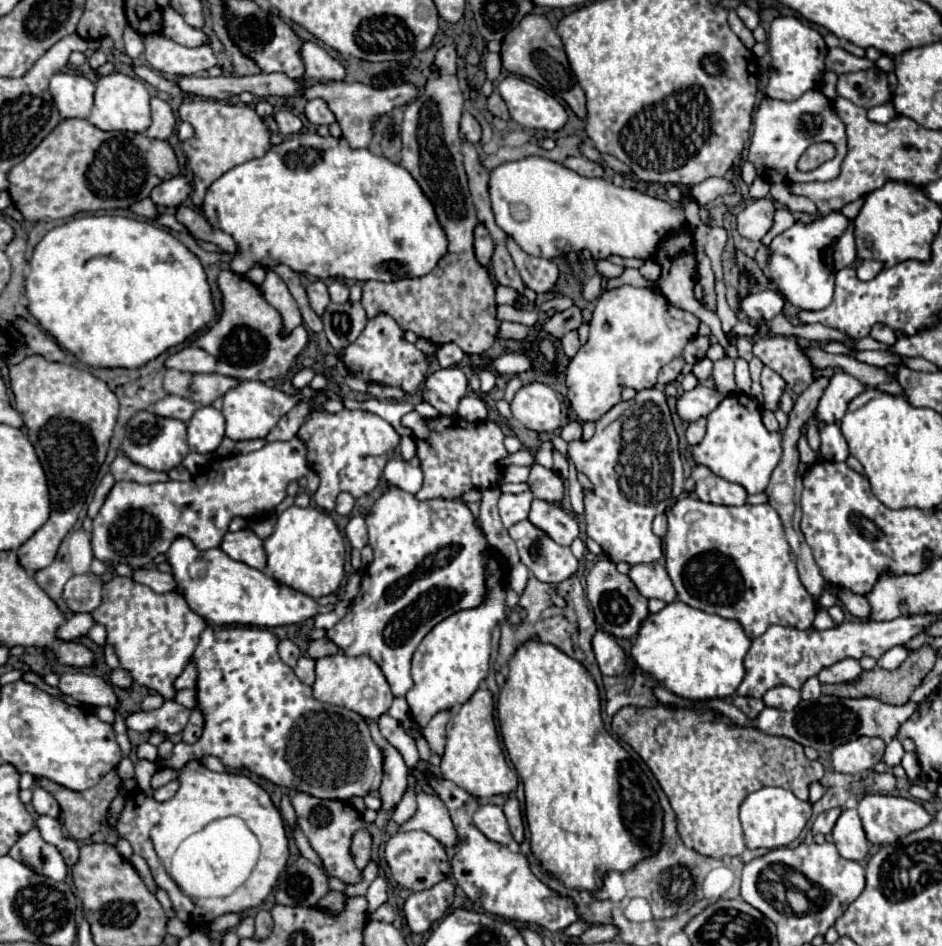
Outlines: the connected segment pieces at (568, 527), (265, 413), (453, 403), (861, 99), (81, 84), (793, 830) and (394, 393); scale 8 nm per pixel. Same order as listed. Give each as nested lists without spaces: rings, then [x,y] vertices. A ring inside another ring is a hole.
[[[533,500],[529,520],[561,546],[569,546],[579,534],[579,524],[575,516],[567,514],[561,506],[553,506],[543,500]]]
[[[243,380],[239,386],[231,388],[223,396],[223,416],[225,416],[225,436],[231,440],[251,440],[251,438],[265,438],[283,418],[297,400],[293,396],[283,394],[277,388],[267,386],[261,380]]]
[[[453,366],[453,368],[437,368],[435,372],[431,372],[425,378],[425,384],[423,384],[423,390],[421,390],[423,400],[427,404],[431,404],[433,408],[437,408],[441,416],[455,416],[457,414],[457,404],[465,394],[467,394],[467,378],[465,378],[463,370],[457,368],[457,366]]]
[[[871,68],[869,72],[841,74],[837,82],[837,94],[853,104],[861,104],[867,110],[885,104],[891,98],[887,74],[879,68]]]
[[[59,72],[49,82],[49,92],[63,118],[87,118],[93,106],[93,82],[79,74]]]
[[[761,788],[749,794],[741,804],[741,824],[747,848],[781,848],[789,846],[811,818],[811,804],[799,800],[785,788]]]
[[[371,382],[367,386],[367,394],[377,400],[401,400],[405,396],[405,392],[399,386],[383,386],[383,384],[375,384],[375,382]]]

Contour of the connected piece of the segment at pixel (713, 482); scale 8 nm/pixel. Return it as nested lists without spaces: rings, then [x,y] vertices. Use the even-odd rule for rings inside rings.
[[[695,464],[693,472],[691,472],[691,478],[697,484],[695,494],[703,502],[725,504],[725,506],[741,506],[747,500],[745,488],[741,488],[739,484],[731,484],[731,482],[719,478],[707,466]]]

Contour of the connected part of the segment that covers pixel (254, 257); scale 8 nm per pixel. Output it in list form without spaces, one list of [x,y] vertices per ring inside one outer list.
[[[301,132],[295,138],[285,140],[281,146],[273,146],[271,152],[267,152],[263,158],[249,160],[245,164],[239,164],[225,172],[219,180],[215,180],[205,196],[205,218],[209,220],[211,226],[215,226],[215,214],[217,214],[217,228],[223,232],[231,234],[237,242],[237,254],[231,260],[231,270],[235,274],[245,274],[253,264],[263,264],[263,266],[273,266],[277,262],[287,264],[295,272],[307,272],[315,278],[327,280],[327,278],[347,278],[347,280],[357,280],[357,282],[367,282],[367,280],[381,280],[381,282],[395,282],[401,278],[421,278],[429,274],[437,262],[447,254],[447,234],[443,226],[437,220],[435,208],[429,202],[429,198],[423,194],[421,186],[413,176],[399,164],[393,164],[385,156],[377,156],[367,148],[351,148],[345,138],[333,138],[333,136],[319,136],[315,132]]]

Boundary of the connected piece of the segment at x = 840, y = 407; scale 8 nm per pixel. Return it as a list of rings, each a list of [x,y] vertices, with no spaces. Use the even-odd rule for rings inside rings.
[[[837,372],[831,380],[829,386],[825,388],[819,406],[817,406],[817,416],[819,422],[835,423],[839,422],[849,406],[849,402],[859,396],[865,390],[865,384],[859,382],[855,376]]]

